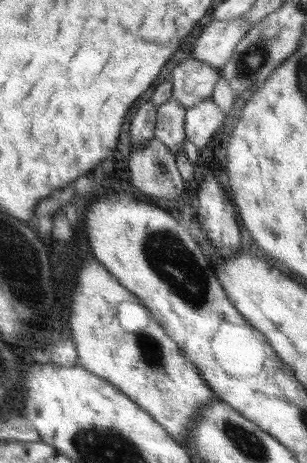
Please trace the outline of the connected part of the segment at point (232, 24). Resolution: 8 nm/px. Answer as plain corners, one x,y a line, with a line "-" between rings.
242,17
235,20
213,20
193,43
189,58
220,69
233,55
237,44
249,32
248,29
251,28

